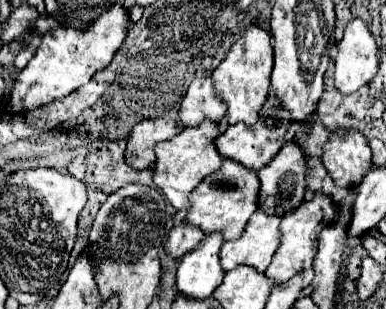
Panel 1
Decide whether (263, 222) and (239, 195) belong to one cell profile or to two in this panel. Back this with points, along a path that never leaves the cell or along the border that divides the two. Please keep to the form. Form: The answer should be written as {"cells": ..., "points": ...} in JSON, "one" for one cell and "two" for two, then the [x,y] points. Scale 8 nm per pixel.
{"cells":"two","points":[[225,241],[239,239],[244,234],[244,229],[246,228],[248,221],[252,218],[252,215],[256,212],[256,209],[259,206]]}

